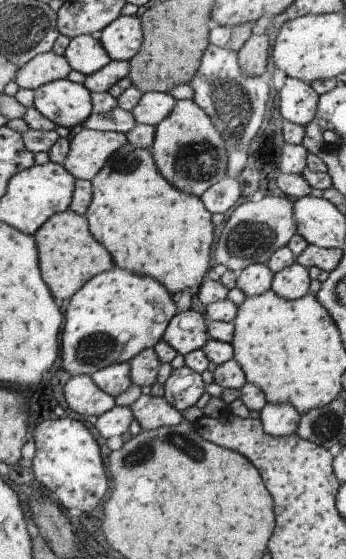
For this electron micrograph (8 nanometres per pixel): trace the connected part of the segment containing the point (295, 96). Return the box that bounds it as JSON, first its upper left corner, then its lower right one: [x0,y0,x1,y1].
[277,76,319,126]

